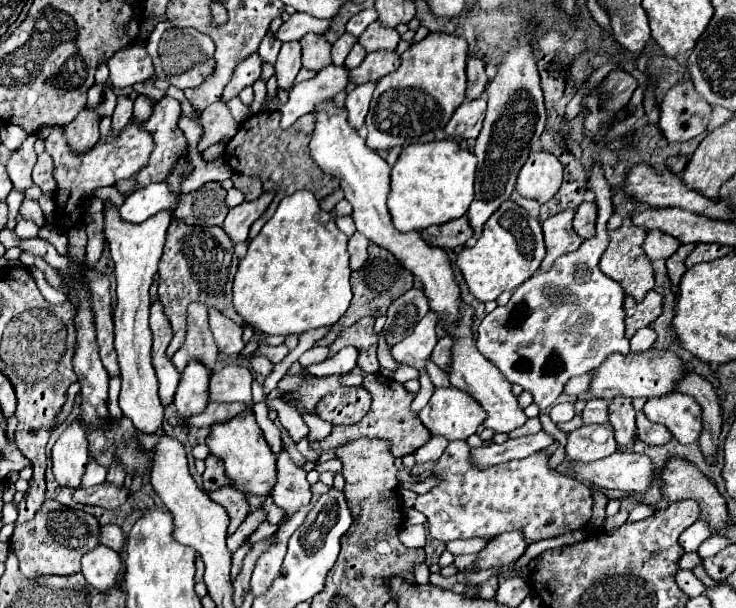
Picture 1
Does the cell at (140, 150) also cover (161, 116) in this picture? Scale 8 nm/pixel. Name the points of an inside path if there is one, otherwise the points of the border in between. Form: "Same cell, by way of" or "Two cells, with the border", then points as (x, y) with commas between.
Two cells, with the border (114, 186), (115, 183), (131, 178), (141, 169), (144, 169), (147, 166), (150, 154), (153, 152), (154, 141), (152, 135), (139, 126)

